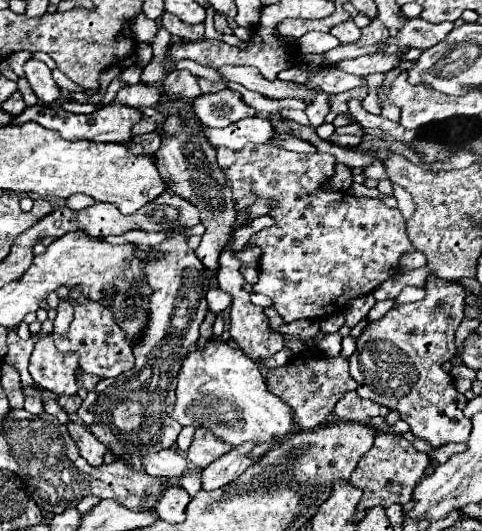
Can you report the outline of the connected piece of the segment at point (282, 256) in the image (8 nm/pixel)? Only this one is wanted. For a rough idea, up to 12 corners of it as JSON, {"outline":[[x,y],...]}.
{"outline":[[332,154],[218,164],[274,200],[254,290],[284,322],[340,312],[414,250],[398,208],[324,190]]}

